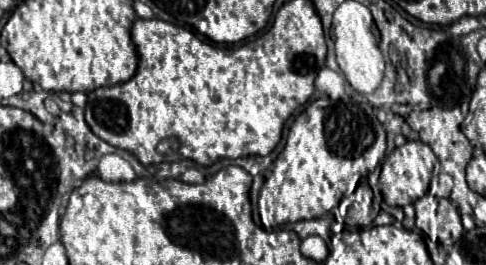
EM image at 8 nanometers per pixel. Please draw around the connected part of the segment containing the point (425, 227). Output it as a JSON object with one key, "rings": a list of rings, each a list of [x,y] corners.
{"rings":[[[429,193],[413,205],[415,226],[431,241],[451,245],[464,236],[459,211],[449,199],[438,199]]]}

